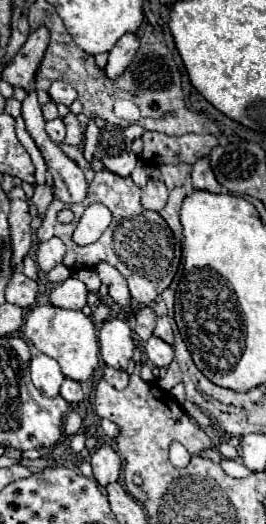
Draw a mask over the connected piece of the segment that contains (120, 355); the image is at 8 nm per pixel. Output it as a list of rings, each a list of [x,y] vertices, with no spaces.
[[[117,318],[105,320],[99,328],[99,346],[105,364],[117,370],[125,370],[135,348],[131,338],[131,328]]]

